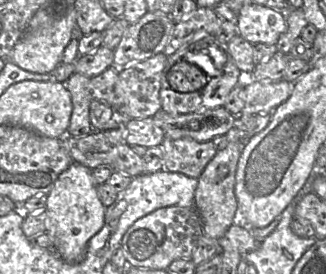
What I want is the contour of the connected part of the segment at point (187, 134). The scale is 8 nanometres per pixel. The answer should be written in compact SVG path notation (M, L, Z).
M223 106L201 113L178 115L160 110L154 118L164 130L165 136L191 138L199 142L211 141L216 136L226 135L236 121L236 116Z

